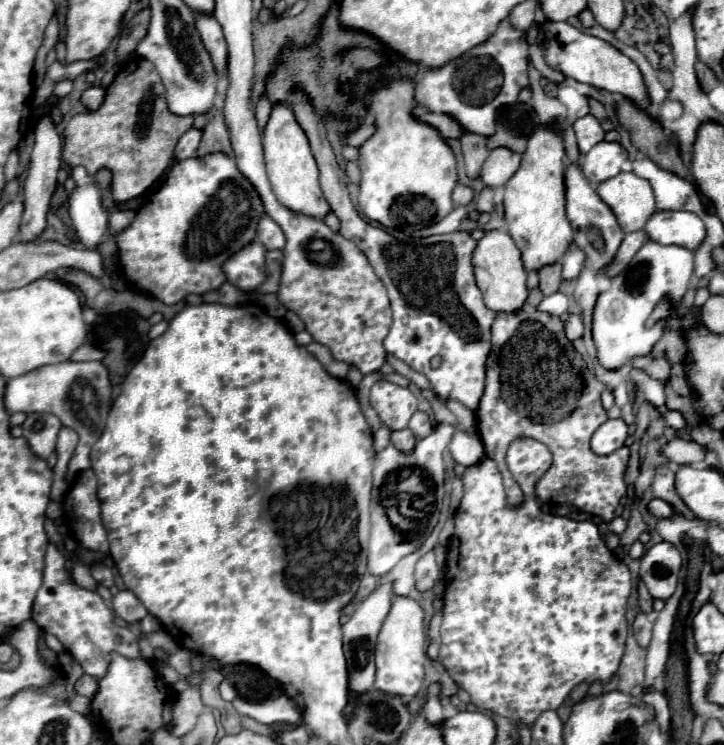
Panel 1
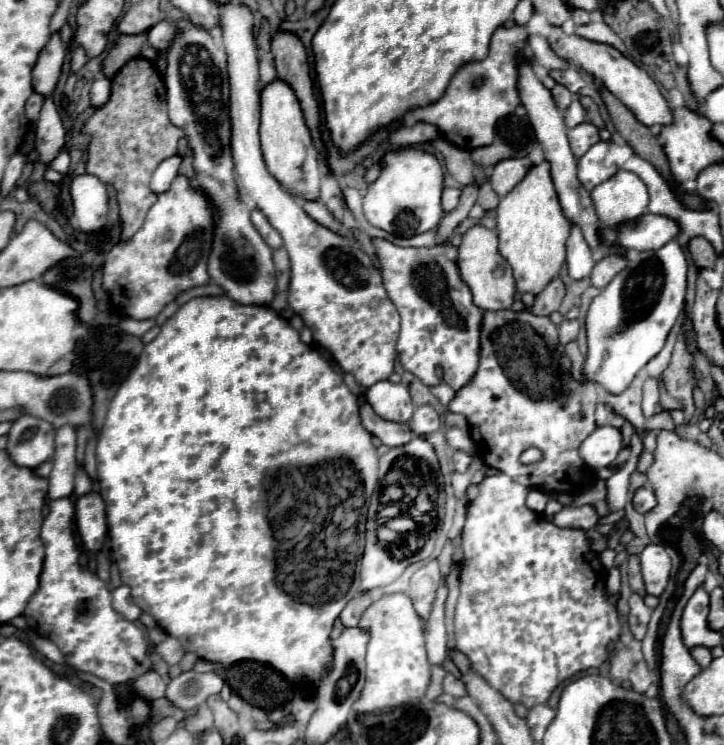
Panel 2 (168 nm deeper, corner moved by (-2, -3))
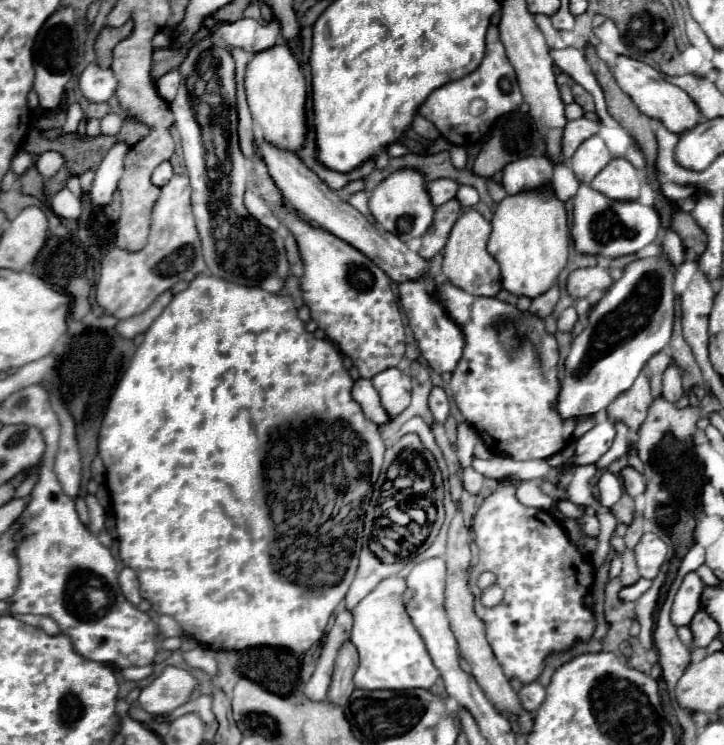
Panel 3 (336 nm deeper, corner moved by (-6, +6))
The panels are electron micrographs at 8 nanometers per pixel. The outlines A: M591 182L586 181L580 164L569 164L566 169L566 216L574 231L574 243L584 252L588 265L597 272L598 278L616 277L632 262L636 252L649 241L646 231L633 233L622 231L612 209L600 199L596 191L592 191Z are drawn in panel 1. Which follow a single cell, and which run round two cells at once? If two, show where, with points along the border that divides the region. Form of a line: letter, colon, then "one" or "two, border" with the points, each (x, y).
A: two, border (624, 234), (611, 263), (606, 268), (597, 272)

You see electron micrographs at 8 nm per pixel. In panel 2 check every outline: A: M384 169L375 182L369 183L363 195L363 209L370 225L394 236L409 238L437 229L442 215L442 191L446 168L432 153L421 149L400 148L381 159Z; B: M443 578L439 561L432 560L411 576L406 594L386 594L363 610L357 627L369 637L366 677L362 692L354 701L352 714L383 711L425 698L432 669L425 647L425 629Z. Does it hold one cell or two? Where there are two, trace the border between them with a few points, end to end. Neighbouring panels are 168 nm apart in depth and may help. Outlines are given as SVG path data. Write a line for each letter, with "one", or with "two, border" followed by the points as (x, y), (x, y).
A: one
B: two, border (407, 593), (415, 611), (424, 629)

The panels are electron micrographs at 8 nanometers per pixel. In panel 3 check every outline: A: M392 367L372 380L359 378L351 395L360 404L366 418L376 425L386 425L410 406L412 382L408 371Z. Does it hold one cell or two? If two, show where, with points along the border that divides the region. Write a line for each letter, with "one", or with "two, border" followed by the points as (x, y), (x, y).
A: two, border (371, 380), (373, 388), (380, 399), (381, 406), (392, 417)

